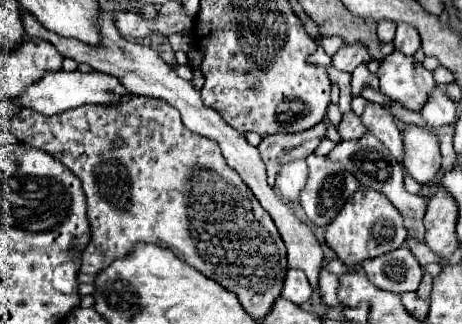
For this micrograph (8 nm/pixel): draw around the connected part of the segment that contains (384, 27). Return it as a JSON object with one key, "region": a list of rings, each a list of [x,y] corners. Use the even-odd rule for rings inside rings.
{"region":[[[380,21],[378,23],[378,39],[382,43],[392,43],[394,31],[396,31],[396,25],[394,23],[390,23],[390,21]]]}

